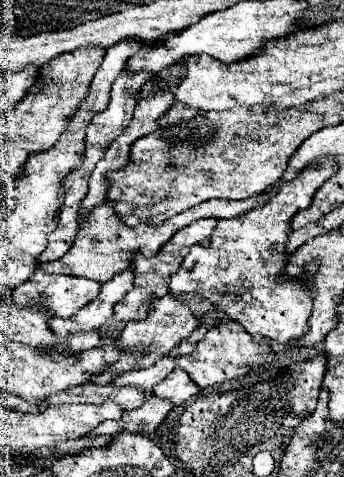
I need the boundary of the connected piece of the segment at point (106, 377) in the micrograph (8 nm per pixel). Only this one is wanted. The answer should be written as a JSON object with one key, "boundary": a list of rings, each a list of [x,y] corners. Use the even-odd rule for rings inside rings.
{"boundary":[[[165,294],[163,298],[155,298],[151,302],[151,308],[149,308],[149,316],[143,320],[143,322],[127,322],[127,326],[123,328],[121,336],[115,340],[115,344],[119,348],[131,348],[131,346],[137,346],[137,348],[145,348],[147,352],[139,358],[135,356],[129,356],[129,354],[121,354],[119,362],[115,362],[109,372],[103,372],[101,376],[93,378],[93,382],[97,384],[109,384],[113,382],[113,378],[121,372],[129,372],[129,370],[141,370],[141,368],[149,368],[153,362],[157,362],[159,358],[163,358],[163,354],[167,354],[171,348],[175,348],[183,338],[187,338],[197,326],[201,324],[201,320],[197,318],[197,314],[187,306],[185,300],[179,300],[175,294]]]}

